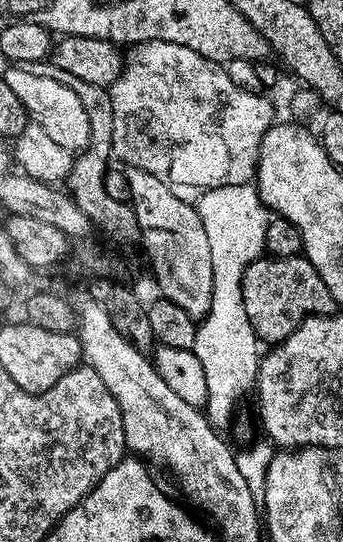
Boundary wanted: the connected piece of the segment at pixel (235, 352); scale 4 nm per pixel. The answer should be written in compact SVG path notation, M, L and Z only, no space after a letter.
M229 184L206 190L198 200L197 209L213 256L213 304L198 325L194 352L205 368L208 385L205 413L212 426L224 428L232 425L236 417L235 405L246 396L250 386L252 389L259 373L261 342L255 337L245 312L243 273L264 253L269 209L251 184Z

